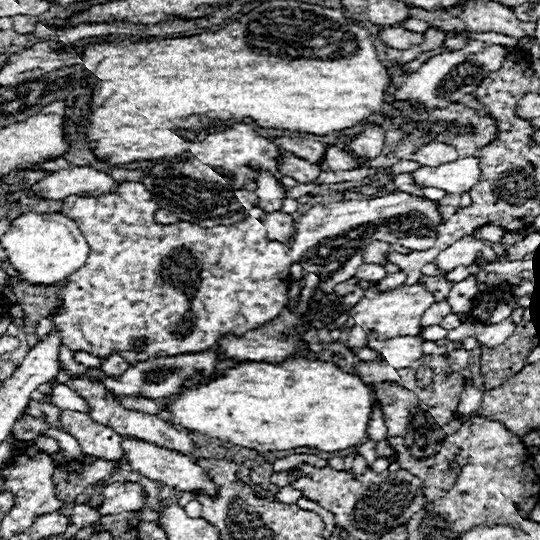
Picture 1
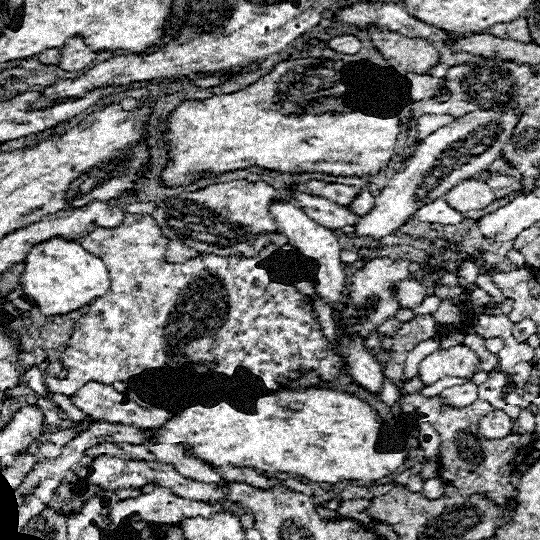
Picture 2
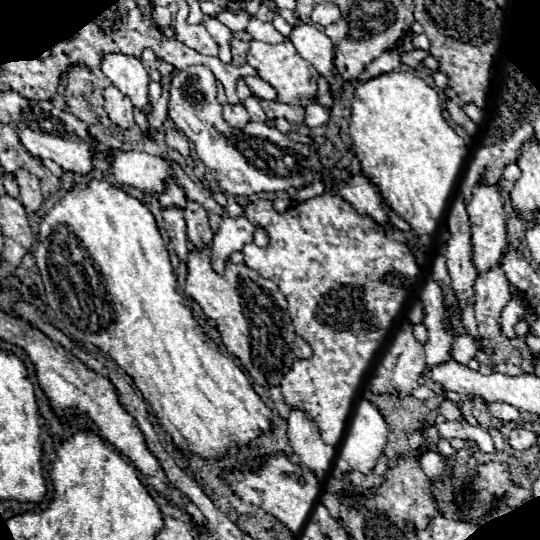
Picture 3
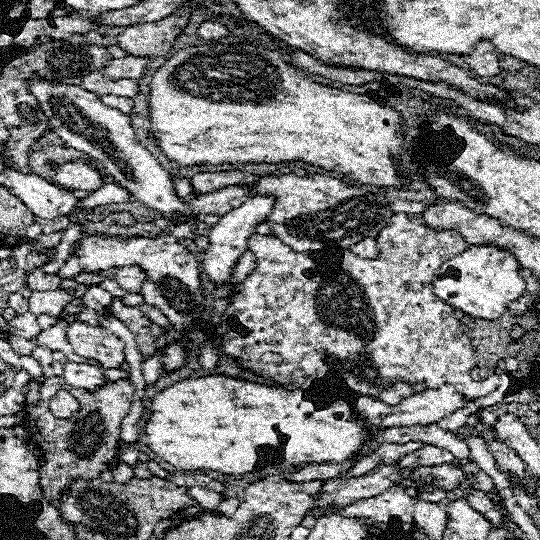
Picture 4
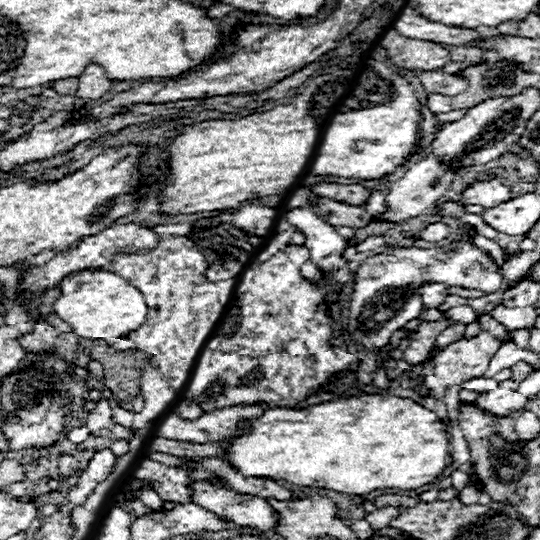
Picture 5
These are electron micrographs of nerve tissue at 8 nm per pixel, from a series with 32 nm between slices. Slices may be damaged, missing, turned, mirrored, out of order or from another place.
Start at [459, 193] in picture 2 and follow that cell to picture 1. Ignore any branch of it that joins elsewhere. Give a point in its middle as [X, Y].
[432, 154]

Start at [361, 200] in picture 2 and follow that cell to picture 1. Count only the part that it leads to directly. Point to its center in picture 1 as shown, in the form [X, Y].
[335, 159]

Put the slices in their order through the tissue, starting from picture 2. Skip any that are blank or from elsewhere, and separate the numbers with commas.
2, 4, 5, 3, 1

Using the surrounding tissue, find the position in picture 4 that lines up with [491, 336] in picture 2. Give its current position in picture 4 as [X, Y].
[51, 313]

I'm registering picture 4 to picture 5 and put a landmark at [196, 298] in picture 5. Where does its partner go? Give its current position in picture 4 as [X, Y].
[383, 274]

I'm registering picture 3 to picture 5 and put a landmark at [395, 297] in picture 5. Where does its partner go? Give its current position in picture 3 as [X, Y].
[253, 150]

